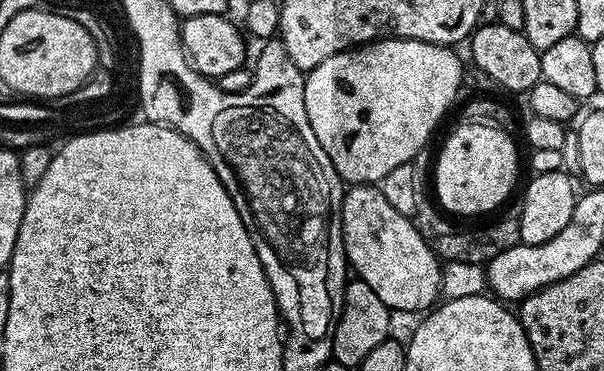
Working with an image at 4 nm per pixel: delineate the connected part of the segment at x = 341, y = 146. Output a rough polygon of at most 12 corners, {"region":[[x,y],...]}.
{"region":[[378,41],[306,74],[346,184],[418,158],[462,90],[434,43]]}

